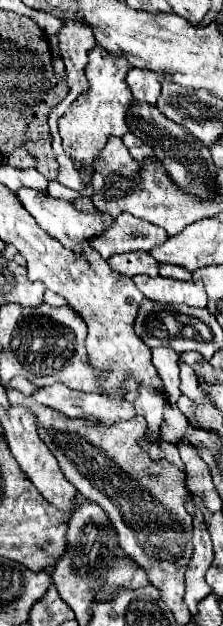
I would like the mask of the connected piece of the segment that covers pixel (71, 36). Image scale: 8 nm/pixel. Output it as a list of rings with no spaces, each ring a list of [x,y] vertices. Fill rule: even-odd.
[[[63,20],[65,28],[59,30],[59,46],[65,62],[65,70],[73,70],[73,58],[87,58],[87,50],[93,48],[95,38],[89,26],[81,20]]]

